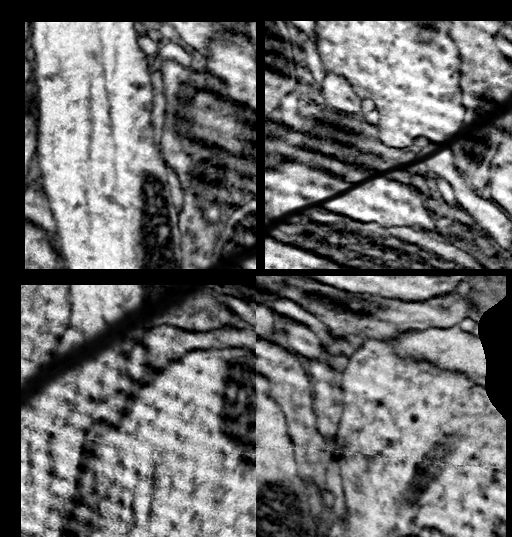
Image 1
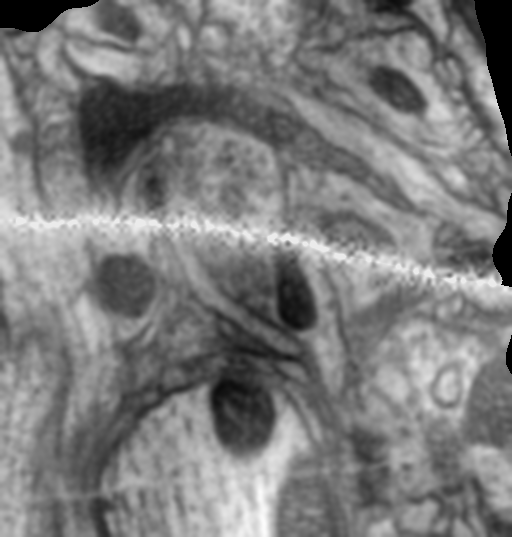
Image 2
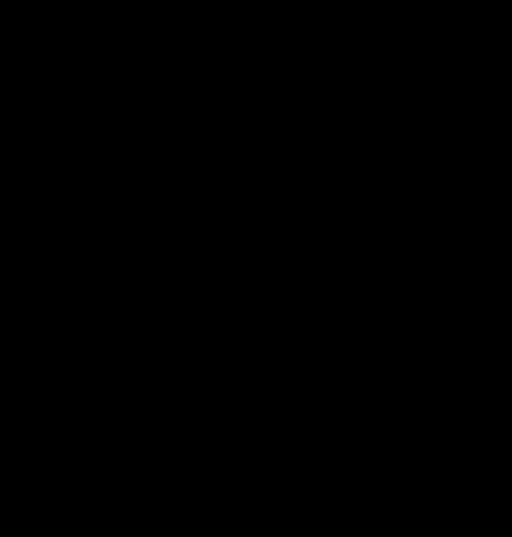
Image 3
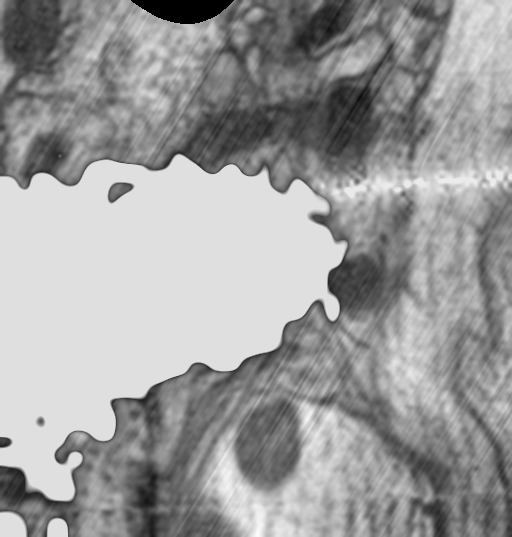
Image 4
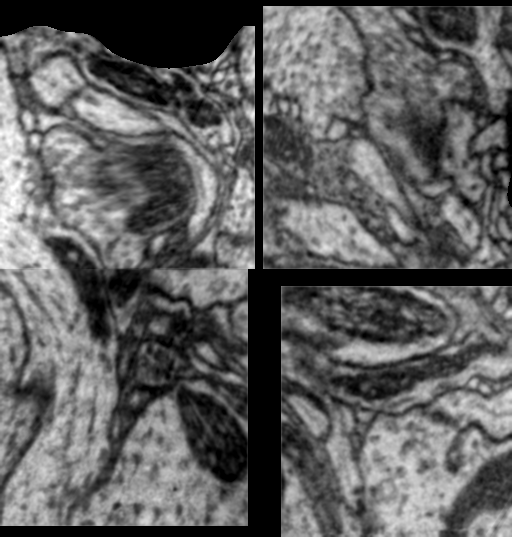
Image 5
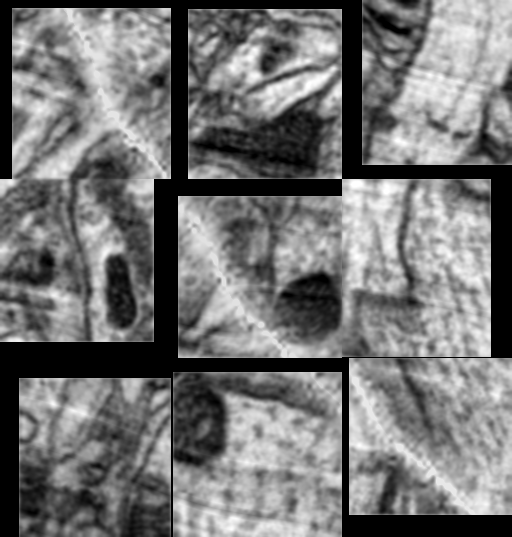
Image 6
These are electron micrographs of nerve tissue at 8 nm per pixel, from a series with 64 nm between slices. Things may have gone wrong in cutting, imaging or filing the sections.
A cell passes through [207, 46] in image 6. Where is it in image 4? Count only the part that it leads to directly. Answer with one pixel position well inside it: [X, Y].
[257, 16]

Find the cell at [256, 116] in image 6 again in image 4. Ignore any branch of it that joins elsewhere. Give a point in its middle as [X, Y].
[350, 61]

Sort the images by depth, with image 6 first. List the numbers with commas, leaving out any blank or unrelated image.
6, 2, 4, 5, 1

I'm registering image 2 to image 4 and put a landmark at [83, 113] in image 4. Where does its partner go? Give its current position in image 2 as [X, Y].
[353, 54]

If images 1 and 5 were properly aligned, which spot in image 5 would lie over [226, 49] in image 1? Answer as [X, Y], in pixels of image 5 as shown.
[153, 128]

